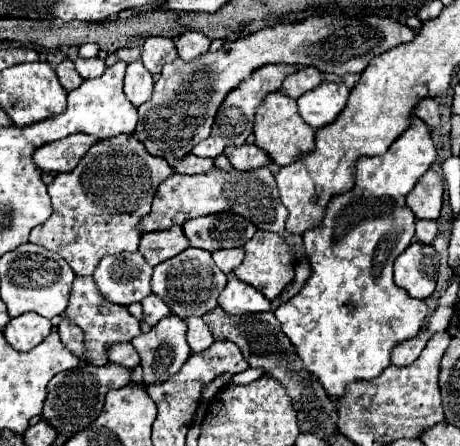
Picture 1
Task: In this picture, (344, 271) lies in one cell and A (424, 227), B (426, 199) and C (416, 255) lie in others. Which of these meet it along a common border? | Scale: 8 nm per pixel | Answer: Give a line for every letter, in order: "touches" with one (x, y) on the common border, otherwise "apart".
A: touches (414, 230)
B: touches (411, 190)
C: touches (393, 276)

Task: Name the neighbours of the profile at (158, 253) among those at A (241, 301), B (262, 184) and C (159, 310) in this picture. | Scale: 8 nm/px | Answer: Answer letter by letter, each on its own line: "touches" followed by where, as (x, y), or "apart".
A: apart
B: touches (162, 229)
C: apart

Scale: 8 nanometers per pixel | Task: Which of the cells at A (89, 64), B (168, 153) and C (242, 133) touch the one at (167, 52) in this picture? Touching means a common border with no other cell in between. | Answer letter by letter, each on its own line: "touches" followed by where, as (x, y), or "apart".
A: apart
B: touches (167, 63)
C: apart

